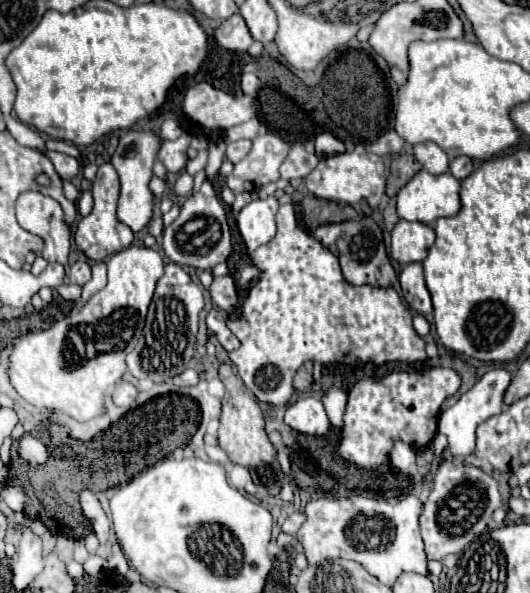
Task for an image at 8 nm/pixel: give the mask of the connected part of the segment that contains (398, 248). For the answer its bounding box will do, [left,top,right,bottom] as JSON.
[391,219,435,265]

